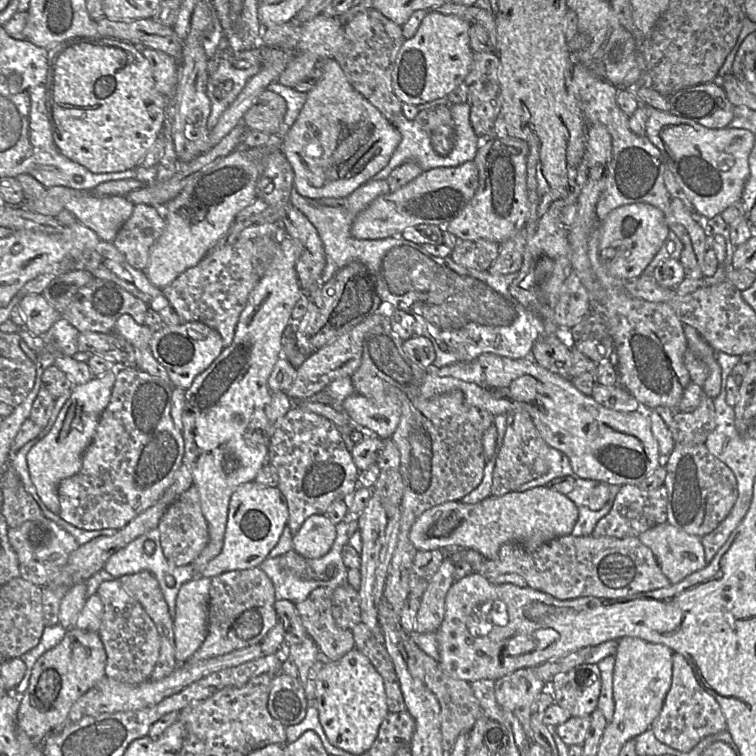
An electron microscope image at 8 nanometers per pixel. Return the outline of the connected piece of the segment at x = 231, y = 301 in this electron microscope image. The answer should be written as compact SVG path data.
M237 239L233 244L226 245L220 249L212 249L197 265L188 268L170 285L161 289L178 314L181 322L202 322L220 334L224 348L230 346L240 314L259 280L252 265L252 255L253 240Z

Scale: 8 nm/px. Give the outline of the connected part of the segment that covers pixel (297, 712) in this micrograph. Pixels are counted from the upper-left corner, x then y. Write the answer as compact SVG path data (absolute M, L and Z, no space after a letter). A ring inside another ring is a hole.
M285 673L275 676L271 684L267 707L271 716L285 727L301 723L308 708L301 681Z

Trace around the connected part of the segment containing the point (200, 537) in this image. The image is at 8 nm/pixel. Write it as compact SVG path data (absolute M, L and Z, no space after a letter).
M195 485L190 486L167 507L157 529L169 566L180 567L194 562L209 540L208 524L201 511L199 492Z

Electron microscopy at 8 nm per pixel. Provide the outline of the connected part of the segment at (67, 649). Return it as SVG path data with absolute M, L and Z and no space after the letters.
M72 628L62 641L45 652L34 664L25 692L19 697L16 724L32 742L42 745L45 738L67 717L74 703L105 676L107 655L99 633Z

